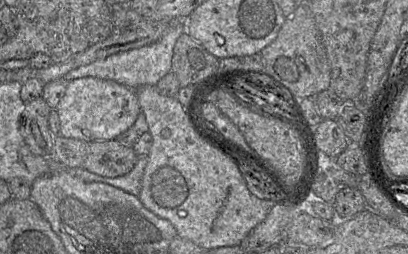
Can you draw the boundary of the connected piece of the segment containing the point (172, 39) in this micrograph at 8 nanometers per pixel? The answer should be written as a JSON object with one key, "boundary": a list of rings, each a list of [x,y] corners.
{"boundary":[[[186,22],[173,26],[166,31],[159,40],[151,44],[118,52],[104,59],[80,66],[69,71],[63,79],[65,81],[71,81],[82,77],[96,77],[114,80],[133,90],[145,85],[155,86],[161,78],[171,71],[174,46],[179,36],[184,32],[186,32]]]}

